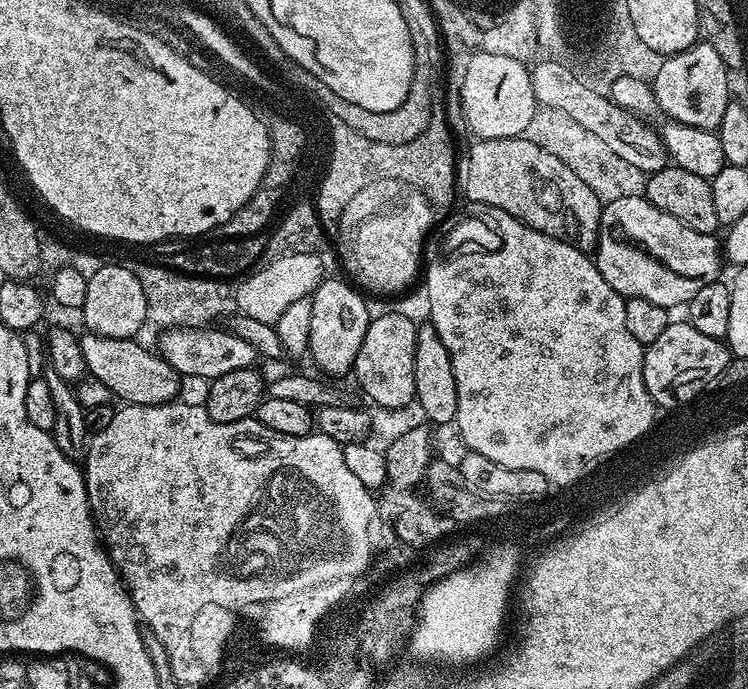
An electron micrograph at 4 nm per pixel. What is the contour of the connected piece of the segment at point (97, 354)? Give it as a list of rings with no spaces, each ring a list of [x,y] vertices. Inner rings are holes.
[[[85,331],[80,336],[82,358],[88,367],[87,375],[102,382],[117,401],[124,404],[170,404],[177,399],[182,377],[164,360],[148,348],[140,345],[139,339],[123,340],[106,338],[93,332]]]

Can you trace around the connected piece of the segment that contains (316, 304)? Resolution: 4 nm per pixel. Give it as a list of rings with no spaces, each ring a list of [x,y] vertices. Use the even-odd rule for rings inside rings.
[[[344,278],[341,280],[323,279],[310,297],[313,302],[313,314],[310,319],[310,342],[307,355],[312,356],[313,362],[325,372],[323,373],[325,377],[344,376],[347,372],[349,375],[355,369],[358,350],[362,350],[362,338],[368,329],[370,311],[368,312],[367,302],[363,300],[365,297]]]

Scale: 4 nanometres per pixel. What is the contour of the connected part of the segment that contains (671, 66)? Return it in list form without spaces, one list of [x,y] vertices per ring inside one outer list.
[[[697,42],[673,56],[663,57],[659,62],[660,69],[650,80],[657,109],[677,124],[694,126],[698,130],[716,130],[722,122],[730,95],[727,88],[729,68],[714,46]]]

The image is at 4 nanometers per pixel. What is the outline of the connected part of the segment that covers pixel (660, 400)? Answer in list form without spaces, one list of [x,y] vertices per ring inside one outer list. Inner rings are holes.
[[[670,322],[666,326],[666,330],[662,330],[662,334],[658,334],[658,338],[654,338],[654,342],[650,342],[645,347],[642,378],[646,382],[646,390],[652,401],[666,408],[669,405],[686,403],[697,388],[701,388],[701,390],[708,388],[712,376],[722,373],[729,359],[729,347],[724,340],[715,340],[710,338],[710,334],[701,334],[687,322],[681,322],[681,324]]]

